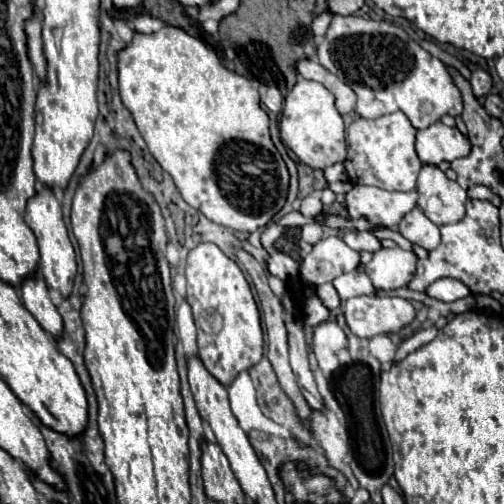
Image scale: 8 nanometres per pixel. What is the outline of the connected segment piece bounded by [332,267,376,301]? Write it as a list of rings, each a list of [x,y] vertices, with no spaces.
[[[358,267],[352,273],[344,273],[338,279],[332,281],[340,299],[346,301],[350,297],[358,297],[358,295],[376,295],[376,287],[372,285],[370,277],[364,273],[362,267]]]

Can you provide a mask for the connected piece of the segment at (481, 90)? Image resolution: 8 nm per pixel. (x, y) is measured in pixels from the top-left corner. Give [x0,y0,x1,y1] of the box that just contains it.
[470,69,492,99]

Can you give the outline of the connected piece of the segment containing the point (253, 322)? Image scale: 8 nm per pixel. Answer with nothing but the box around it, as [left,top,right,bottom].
[186,243,264,385]

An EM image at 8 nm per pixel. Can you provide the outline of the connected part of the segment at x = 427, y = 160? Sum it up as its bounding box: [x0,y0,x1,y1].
[416,121,470,165]

